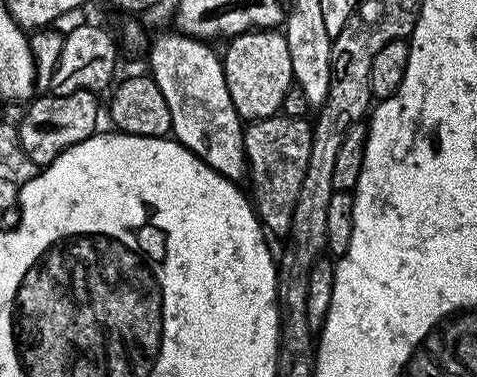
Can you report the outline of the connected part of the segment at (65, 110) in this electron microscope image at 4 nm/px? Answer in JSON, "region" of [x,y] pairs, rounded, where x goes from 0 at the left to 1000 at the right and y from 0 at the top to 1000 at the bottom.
{"region":[[[164,241],[134,252],[90,247],[90,255],[86,252],[67,260],[55,276],[57,297],[50,300],[48,318],[38,318],[36,326],[44,395],[52,395],[61,427],[69,427],[82,448],[109,432],[128,406],[136,406],[136,395],[201,355],[205,337],[199,334],[208,326],[210,260],[195,241]]]}

